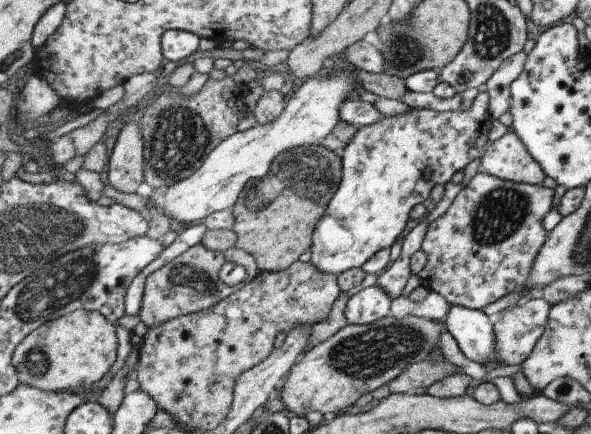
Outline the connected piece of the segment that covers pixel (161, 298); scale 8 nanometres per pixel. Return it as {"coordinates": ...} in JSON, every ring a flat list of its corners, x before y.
{"coordinates":[[201,243,179,254,174,260,153,272,147,278,140,311,141,321,151,328,179,316,207,310,208,307,221,302,222,299,229,298,231,294,234,294,243,285,240,282,229,287,229,285,221,281,219,271,229,261,234,262,237,266,243,265,245,269,258,269,257,260,251,254,239,248,216,252]]}

